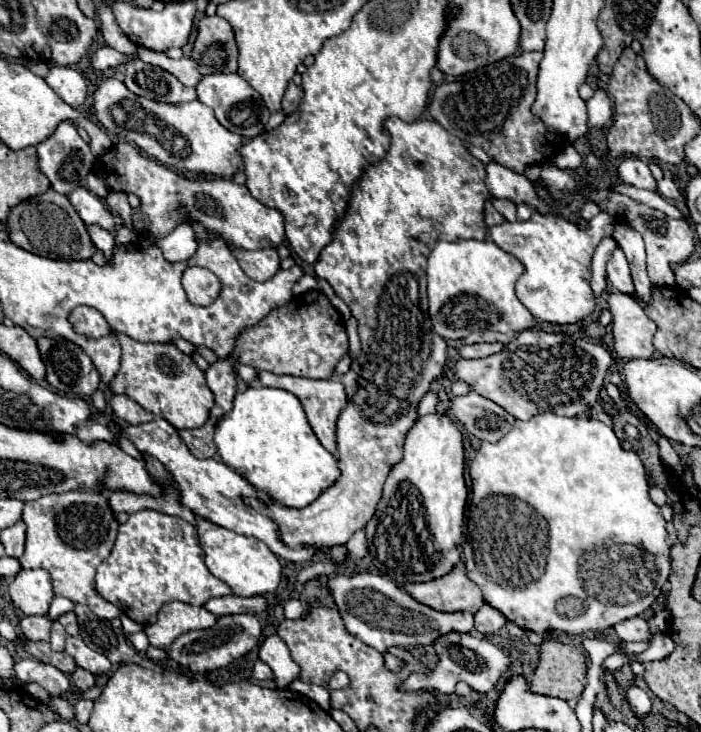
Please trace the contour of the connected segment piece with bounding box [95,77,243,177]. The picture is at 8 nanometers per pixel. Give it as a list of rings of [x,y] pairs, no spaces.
[[[105,79],[95,91],[95,111],[97,121],[111,135],[123,137],[125,141],[137,145],[149,157],[161,161],[163,165],[175,167],[179,171],[189,169],[197,173],[233,177],[243,171],[243,159],[239,147],[243,139],[227,131],[213,115],[213,109],[201,101],[189,101],[179,105],[157,103],[131,93],[125,83],[117,79]]]

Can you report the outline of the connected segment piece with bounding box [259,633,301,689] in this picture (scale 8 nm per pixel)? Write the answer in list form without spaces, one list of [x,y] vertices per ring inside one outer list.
[[[277,633],[263,641],[263,645],[259,647],[259,659],[271,667],[279,689],[287,689],[295,679],[299,679],[301,669],[293,661],[285,641]]]

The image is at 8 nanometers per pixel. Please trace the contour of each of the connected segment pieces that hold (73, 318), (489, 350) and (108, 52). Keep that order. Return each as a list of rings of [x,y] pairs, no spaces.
[[[85,305],[75,307],[75,309],[71,311],[69,323],[73,325],[73,329],[75,329],[77,333],[81,333],[81,335],[85,335],[85,337],[89,337],[89,339],[93,339],[95,335],[107,335],[107,333],[111,333],[111,327],[109,327],[109,323],[105,321],[105,317],[103,317],[97,309],[85,307]]]
[[[477,343],[477,345],[463,345],[459,349],[459,355],[463,359],[481,359],[481,357],[489,357],[493,353],[499,353],[505,345],[503,343]]]
[[[101,47],[93,53],[91,57],[91,67],[95,71],[105,71],[109,67],[119,67],[121,63],[127,63],[131,59],[137,59],[137,53],[121,53],[121,51],[115,51],[111,47]]]

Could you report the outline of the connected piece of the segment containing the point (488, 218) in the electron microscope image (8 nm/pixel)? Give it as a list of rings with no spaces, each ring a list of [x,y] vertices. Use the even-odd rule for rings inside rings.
[[[487,201],[487,203],[485,203],[485,223],[487,223],[487,227],[499,225],[499,223],[503,223],[503,221],[505,221],[505,217],[495,211],[495,207],[491,205],[491,201]]]

